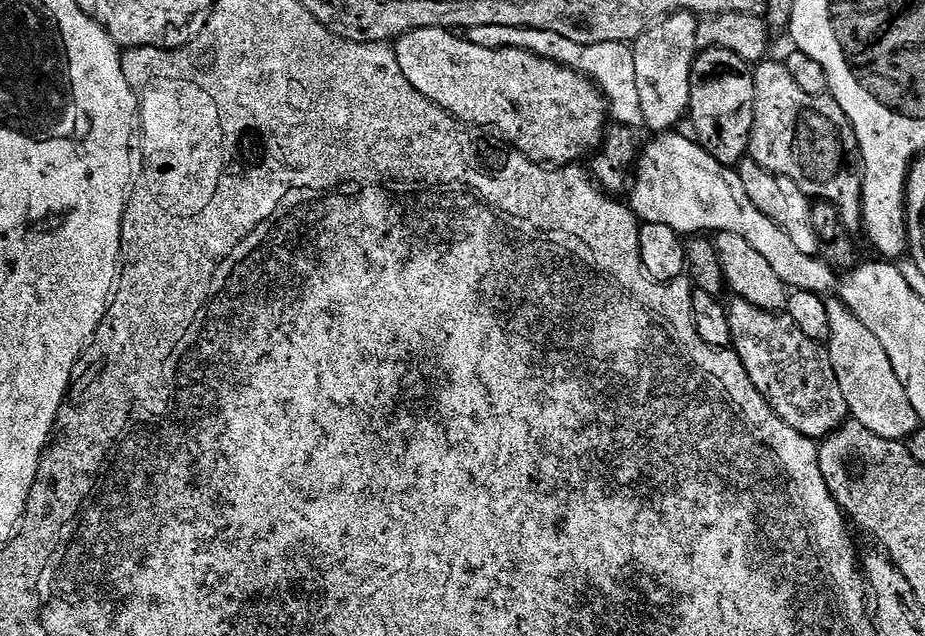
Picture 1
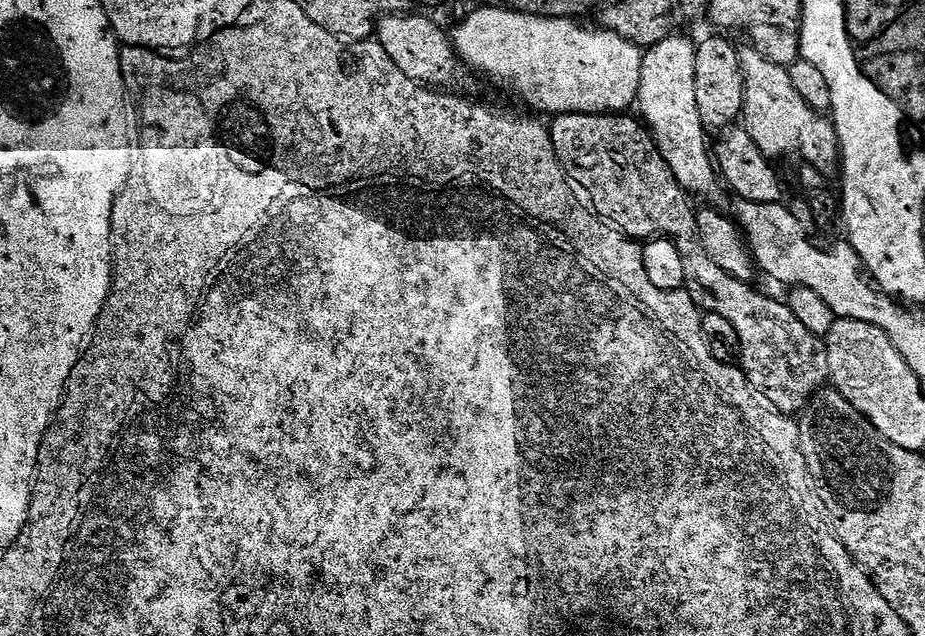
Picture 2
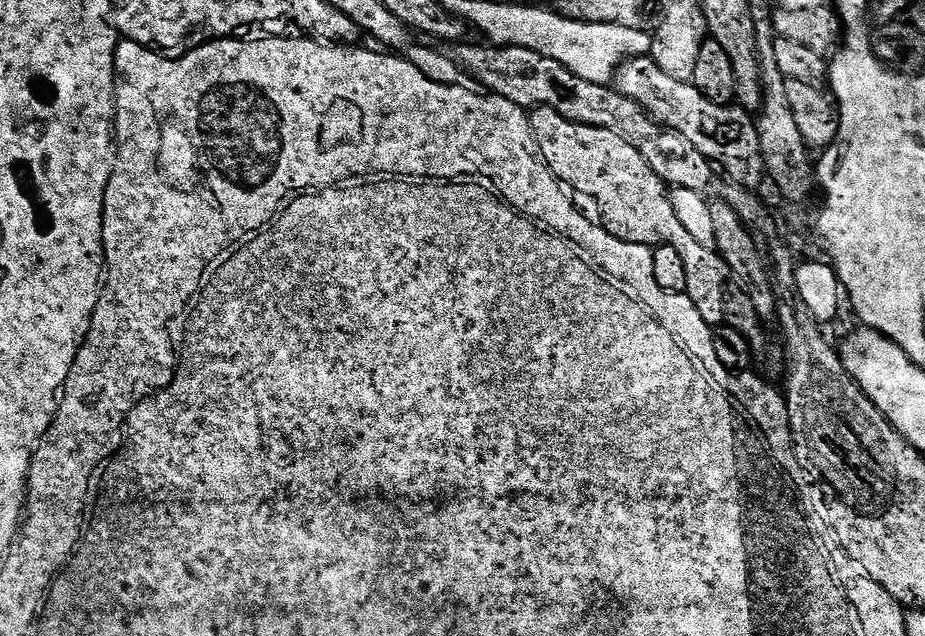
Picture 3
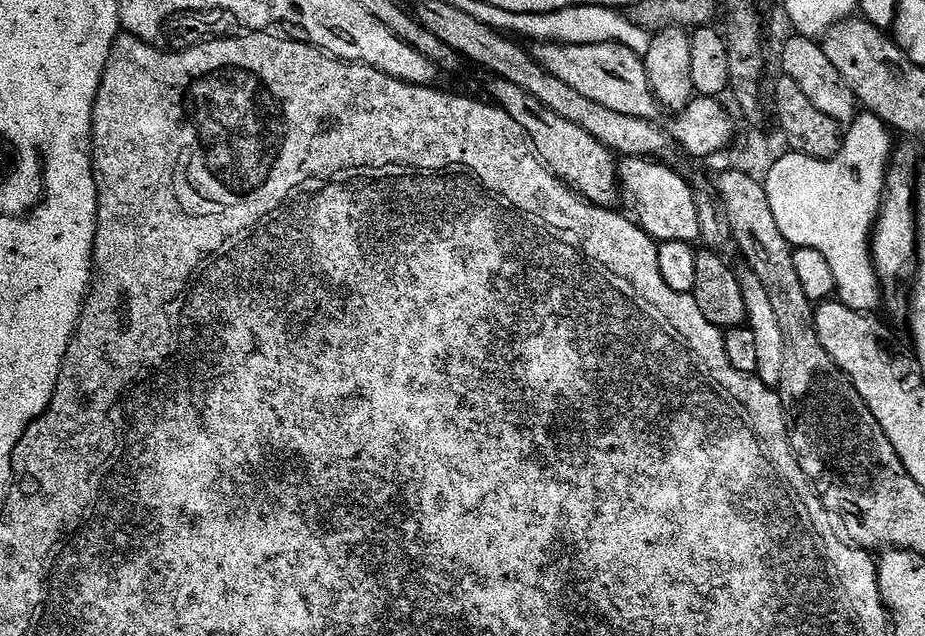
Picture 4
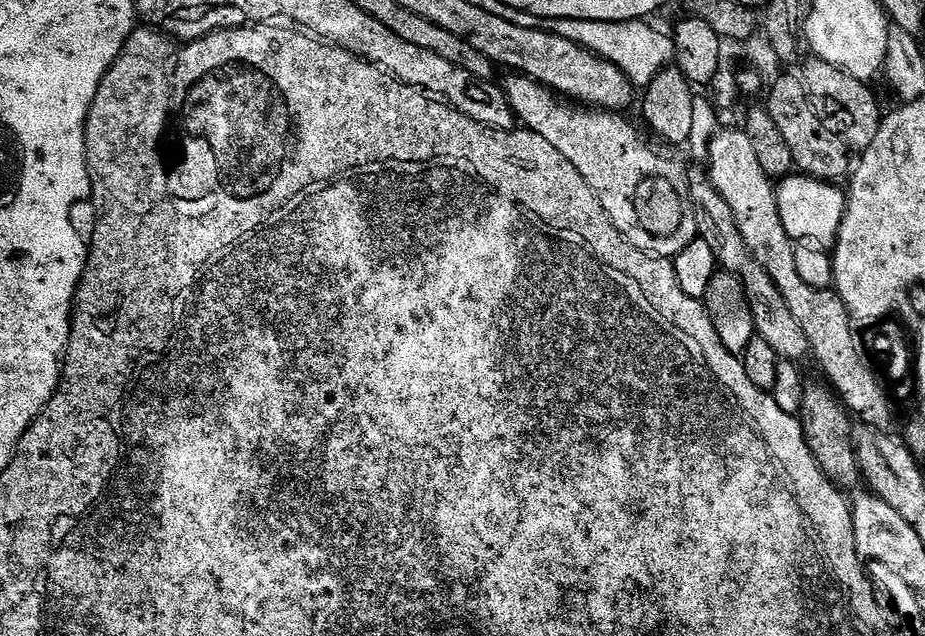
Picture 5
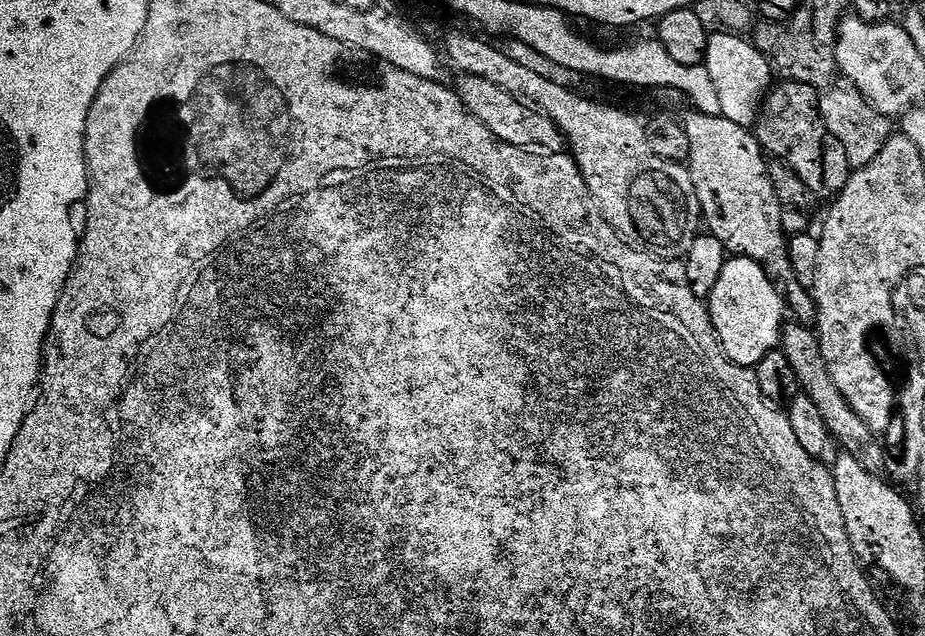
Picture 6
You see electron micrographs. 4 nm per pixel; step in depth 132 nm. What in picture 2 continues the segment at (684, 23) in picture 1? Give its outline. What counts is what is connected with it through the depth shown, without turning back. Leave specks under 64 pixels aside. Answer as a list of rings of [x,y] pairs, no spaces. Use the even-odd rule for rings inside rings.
[[[673,34],[658,42],[653,48],[643,53],[642,72],[640,74],[640,95],[638,97],[639,115],[643,123],[647,125],[652,133],[652,139],[656,141],[662,158],[666,158],[666,166],[678,178],[689,195],[706,196],[711,205],[719,205],[724,191],[721,179],[718,177],[718,168],[710,155],[710,140],[706,135],[706,129],[702,118],[698,114],[698,98],[694,98],[694,62],[696,61],[696,44],[688,41],[686,37]]]

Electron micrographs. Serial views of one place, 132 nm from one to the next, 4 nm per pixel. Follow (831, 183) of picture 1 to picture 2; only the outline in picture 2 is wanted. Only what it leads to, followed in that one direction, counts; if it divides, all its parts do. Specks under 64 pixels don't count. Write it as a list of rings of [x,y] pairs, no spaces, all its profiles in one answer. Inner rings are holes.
[[[751,46],[739,49],[740,68],[744,72],[744,108],[742,126],[753,138],[765,157],[778,160],[784,154],[800,154],[805,163],[815,166],[824,175],[837,171],[840,163],[840,143],[835,123],[815,111],[794,89],[787,68],[762,58]]]

